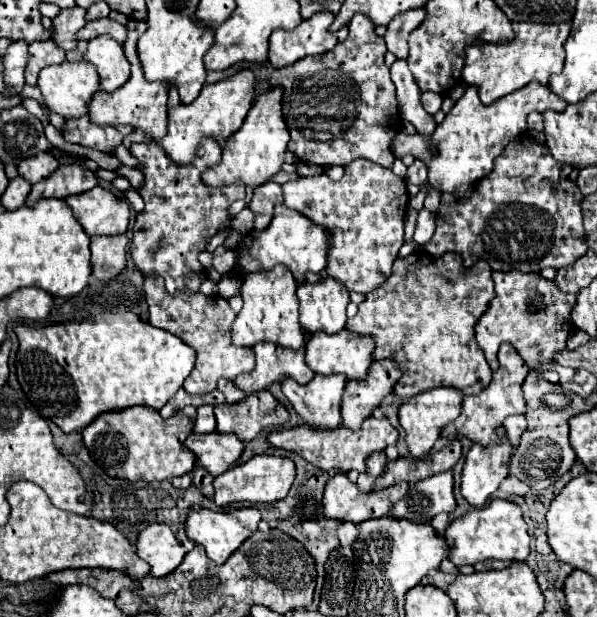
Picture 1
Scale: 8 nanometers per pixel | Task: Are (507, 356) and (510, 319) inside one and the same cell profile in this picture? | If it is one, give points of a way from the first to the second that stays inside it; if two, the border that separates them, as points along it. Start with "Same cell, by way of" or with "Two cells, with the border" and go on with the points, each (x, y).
Two cells, with the border (493, 371), (495, 371), (498, 365), (497, 353), (499, 347), (504, 342), (512, 344), (531, 369)

